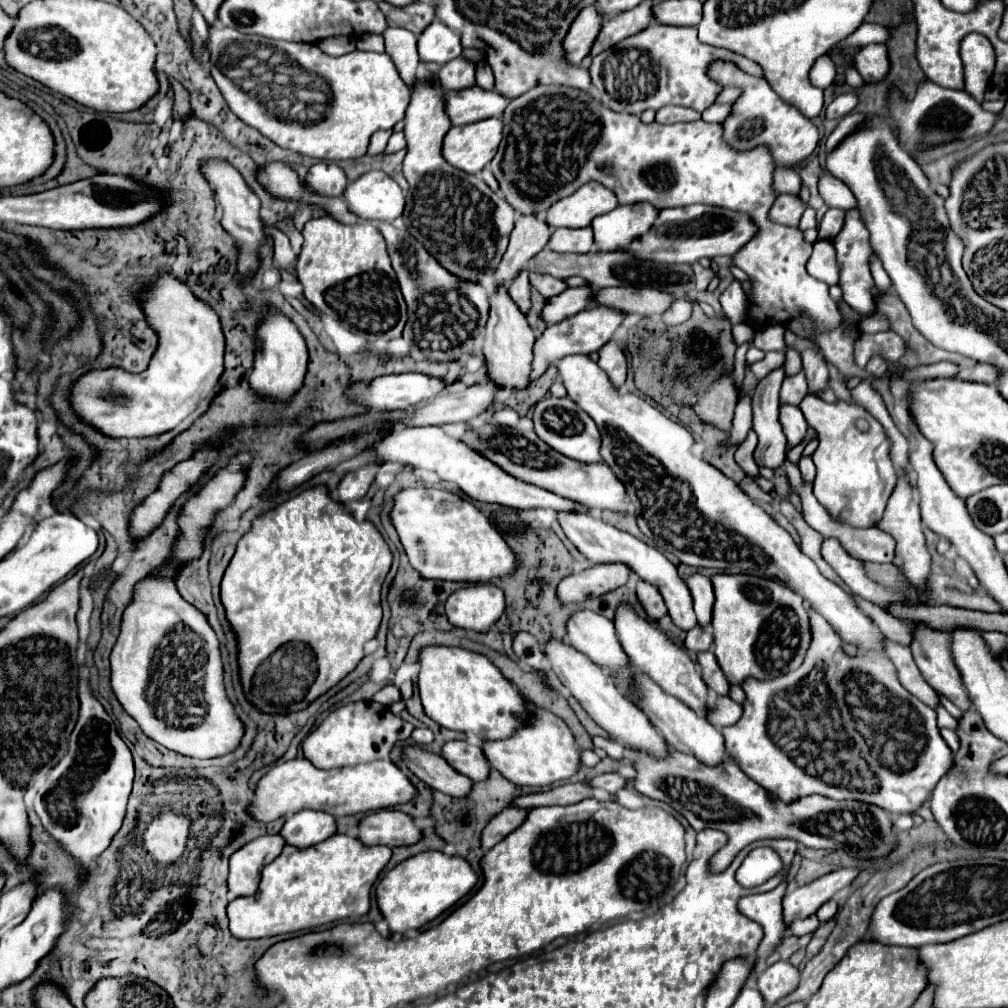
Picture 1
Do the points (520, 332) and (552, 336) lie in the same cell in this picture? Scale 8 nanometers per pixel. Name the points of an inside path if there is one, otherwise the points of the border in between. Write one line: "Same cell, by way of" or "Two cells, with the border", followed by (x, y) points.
Two cells, with the border (530, 382), (531, 363), (533, 360), (532, 346), (535, 344), (536, 336)

